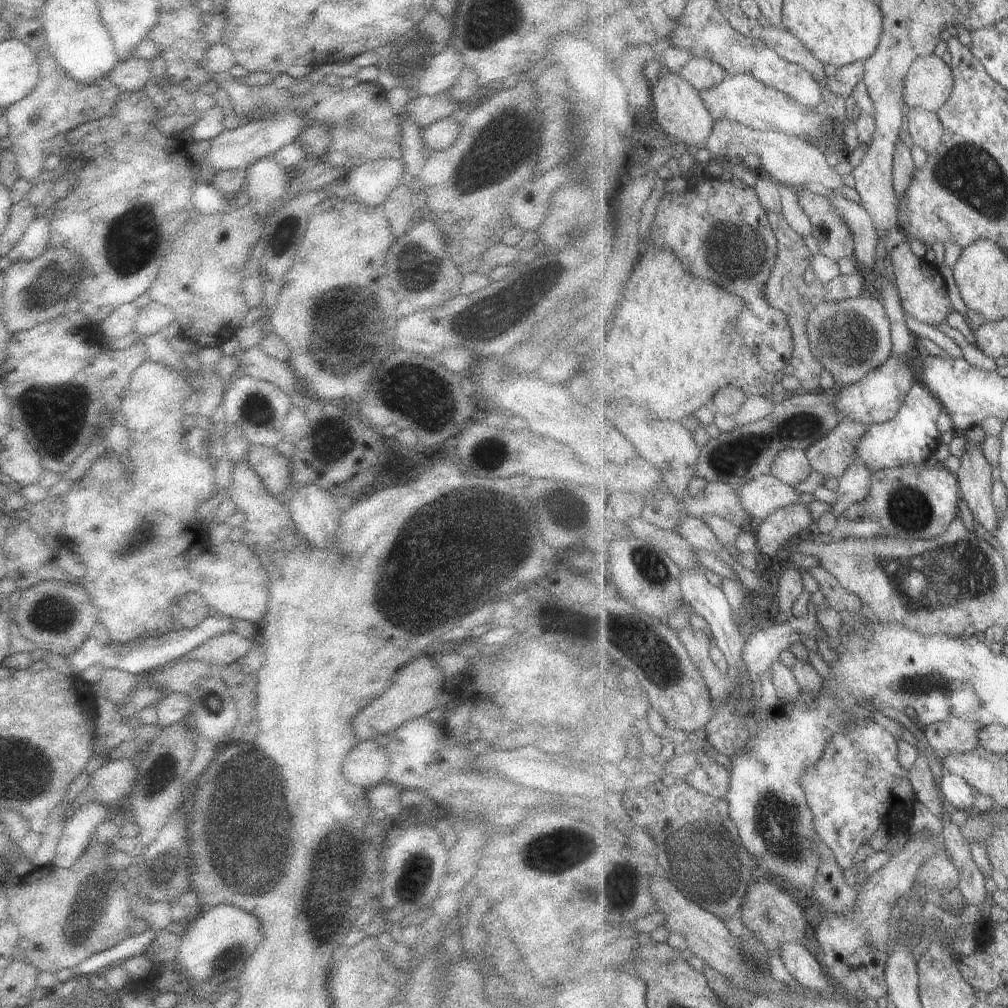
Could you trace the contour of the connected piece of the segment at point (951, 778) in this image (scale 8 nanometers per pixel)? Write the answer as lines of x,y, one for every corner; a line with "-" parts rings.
943,771
939,790
943,792
946,801
952,804
956,810
968,810
973,816
983,814
983,812
973,811
977,790
962,776

